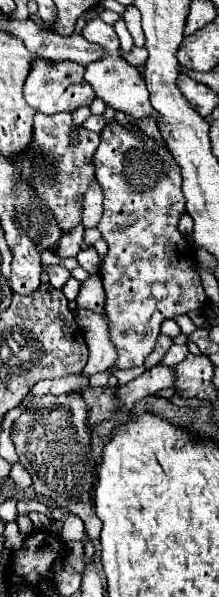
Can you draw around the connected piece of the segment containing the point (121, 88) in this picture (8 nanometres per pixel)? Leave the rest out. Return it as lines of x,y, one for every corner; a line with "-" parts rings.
94,17
94,19
86,21
86,27
82,29
82,37
92,41
92,43
102,45
104,51
106,51
104,59
100,59
96,63
90,63
86,67
86,73
84,73
84,79
94,89
96,97
100,97
114,111
128,113
138,123
142,119
146,119
146,117
152,117
154,121
158,121
158,113
154,113
154,109
152,109
152,105
148,101
148,91
146,91
142,75
138,71
134,71
134,67
126,65
126,61
120,57
120,43
118,43
118,35
114,33
114,27
104,23
100,17

